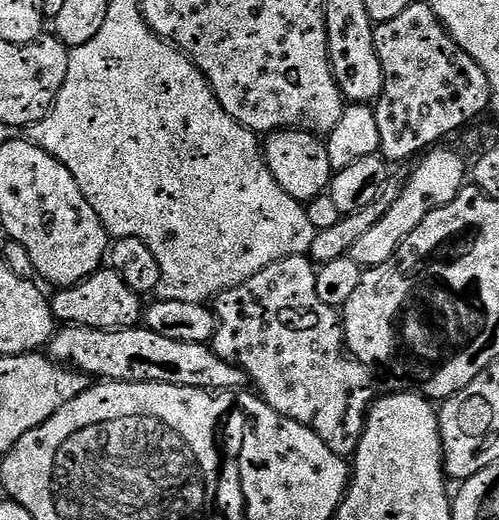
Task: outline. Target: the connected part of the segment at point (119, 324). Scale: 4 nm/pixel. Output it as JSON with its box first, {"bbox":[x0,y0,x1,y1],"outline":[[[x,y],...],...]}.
{"bbox":[50,268,146,330],"outline":[[[101,268],[80,285],[60,288],[53,294],[56,295],[51,295],[50,305],[52,316],[57,323],[85,326],[95,330],[130,330],[139,327],[146,309],[145,303],[140,303],[143,302],[141,295],[136,294],[134,288],[130,288],[130,284],[126,284],[126,280],[122,280],[122,276],[118,276],[118,272],[111,268]]]}

